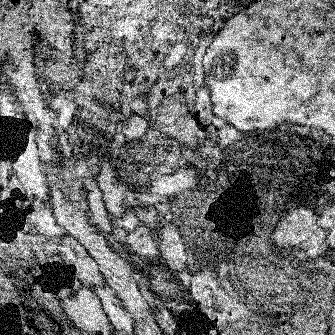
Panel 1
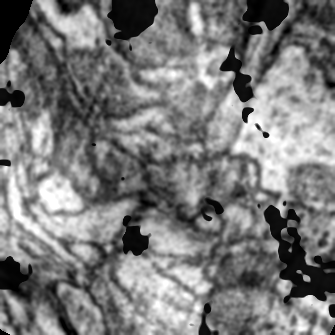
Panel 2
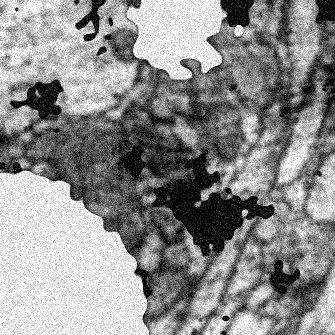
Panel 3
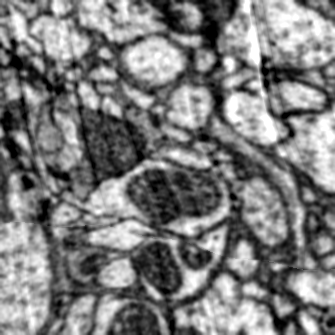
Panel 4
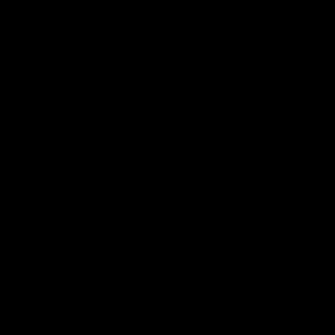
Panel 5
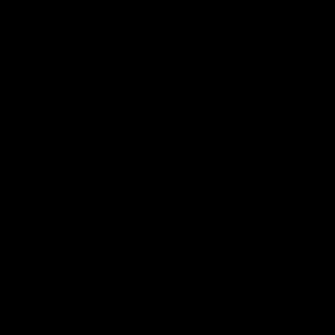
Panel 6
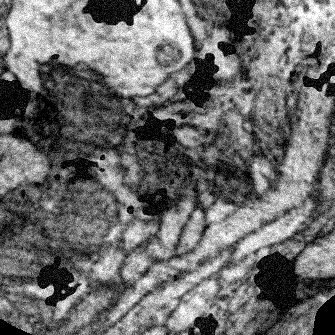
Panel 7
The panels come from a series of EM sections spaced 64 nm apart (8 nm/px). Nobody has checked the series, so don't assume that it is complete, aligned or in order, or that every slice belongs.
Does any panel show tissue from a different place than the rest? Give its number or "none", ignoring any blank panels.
4

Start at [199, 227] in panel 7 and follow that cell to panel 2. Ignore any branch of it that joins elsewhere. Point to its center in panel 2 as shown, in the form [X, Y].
[56, 194]

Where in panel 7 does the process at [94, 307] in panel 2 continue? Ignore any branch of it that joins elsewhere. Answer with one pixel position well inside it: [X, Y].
[329, 257]

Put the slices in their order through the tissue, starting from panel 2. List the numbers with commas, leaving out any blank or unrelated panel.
2, 3, 1, 7

